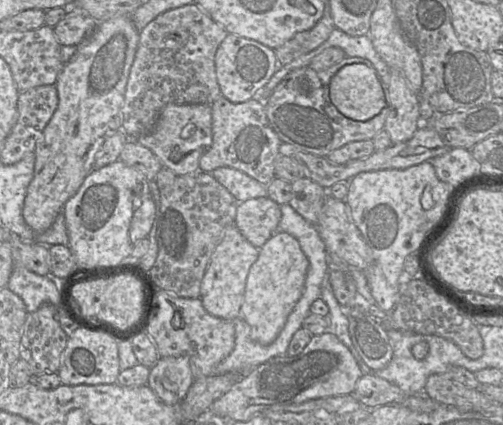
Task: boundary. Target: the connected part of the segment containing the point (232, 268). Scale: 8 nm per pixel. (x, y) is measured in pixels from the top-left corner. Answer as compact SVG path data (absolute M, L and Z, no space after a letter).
M235 224L226 228L221 241L211 256L201 284L200 299L209 314L232 321L240 318L247 276L258 256L259 248L253 246Z

